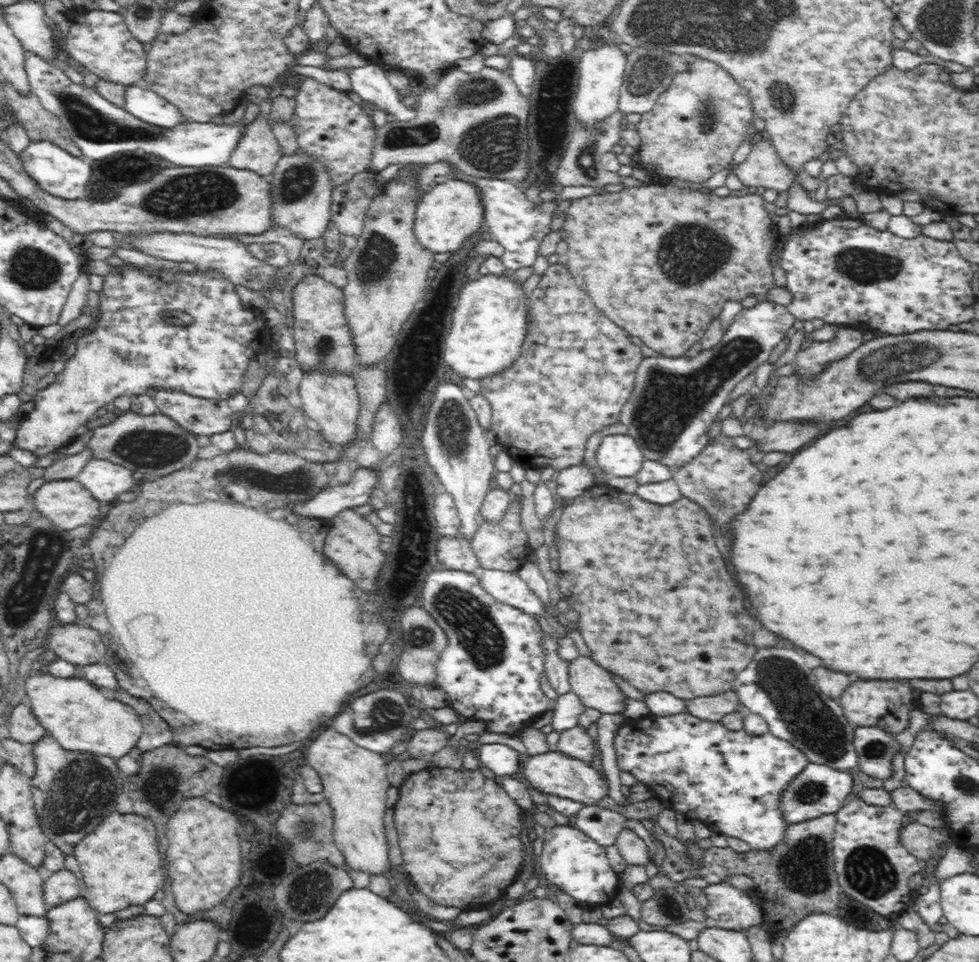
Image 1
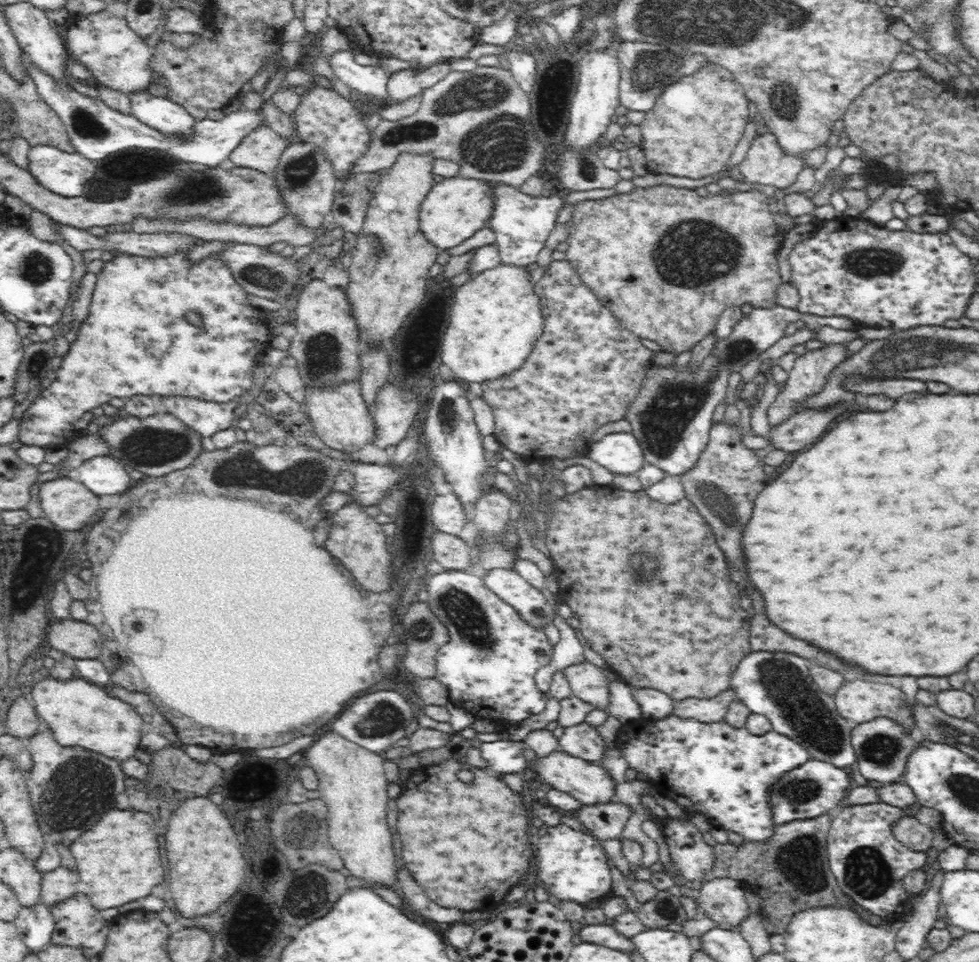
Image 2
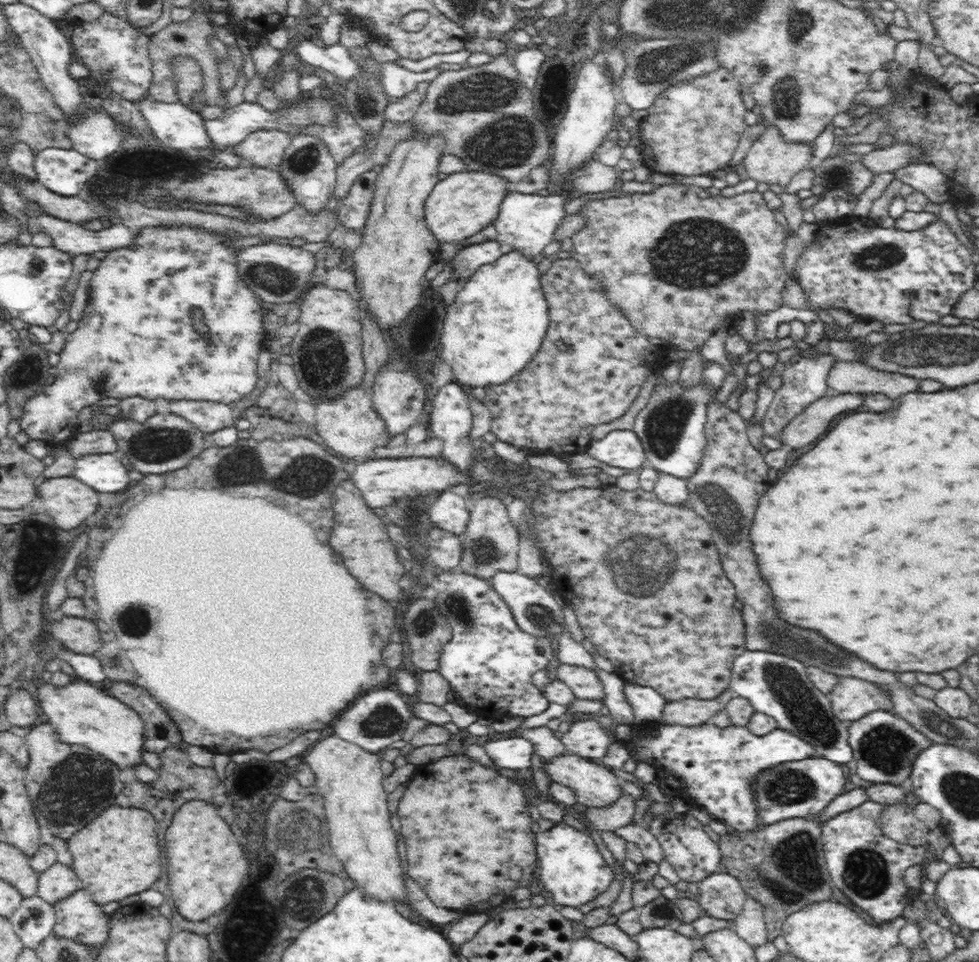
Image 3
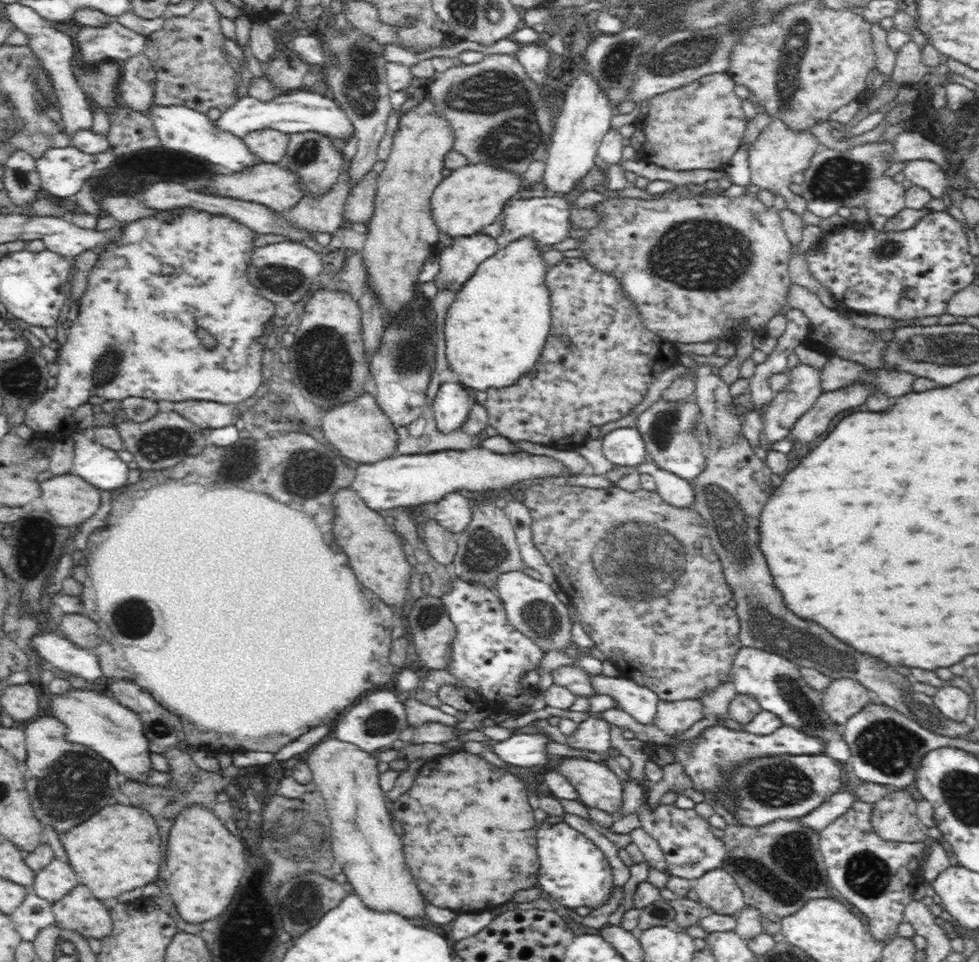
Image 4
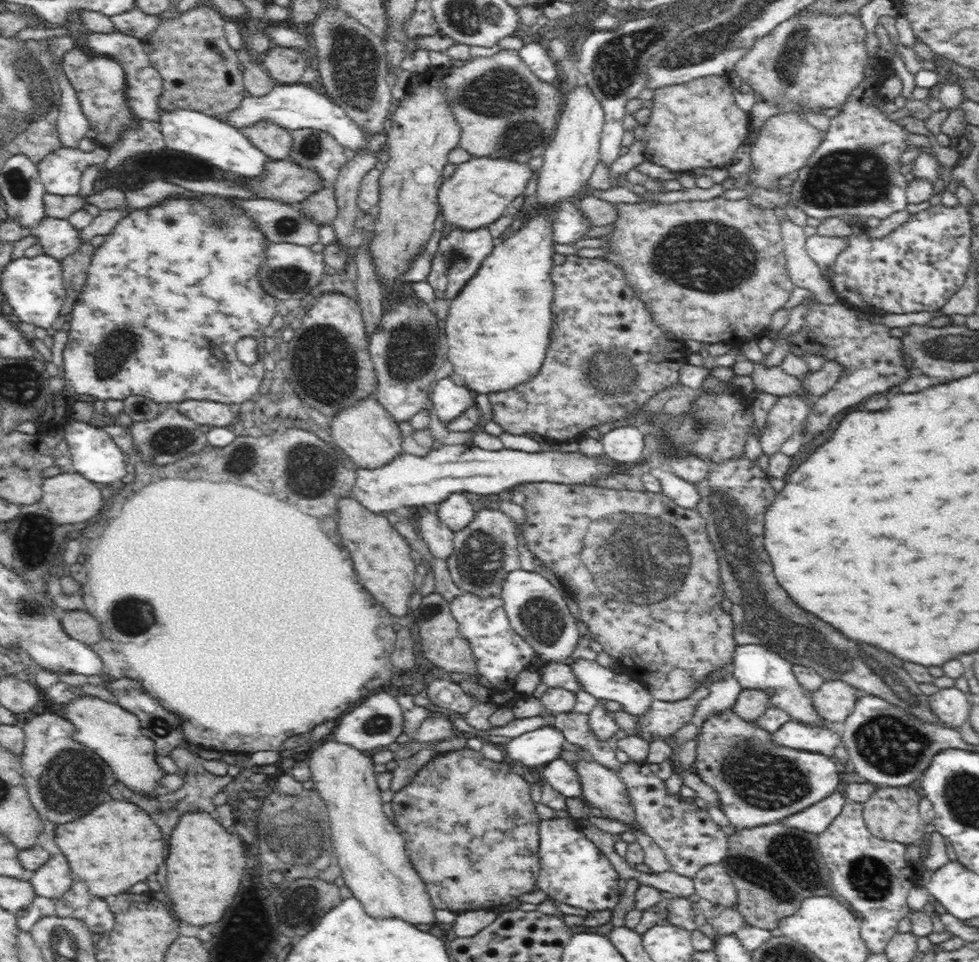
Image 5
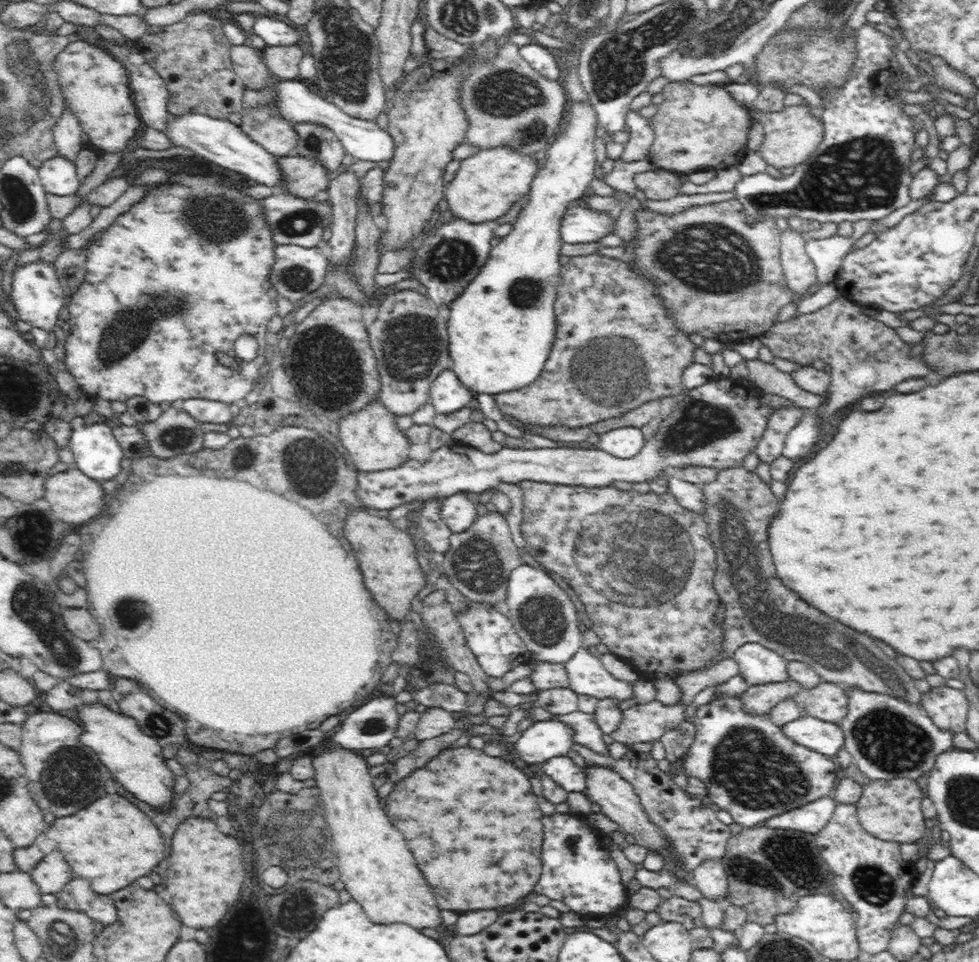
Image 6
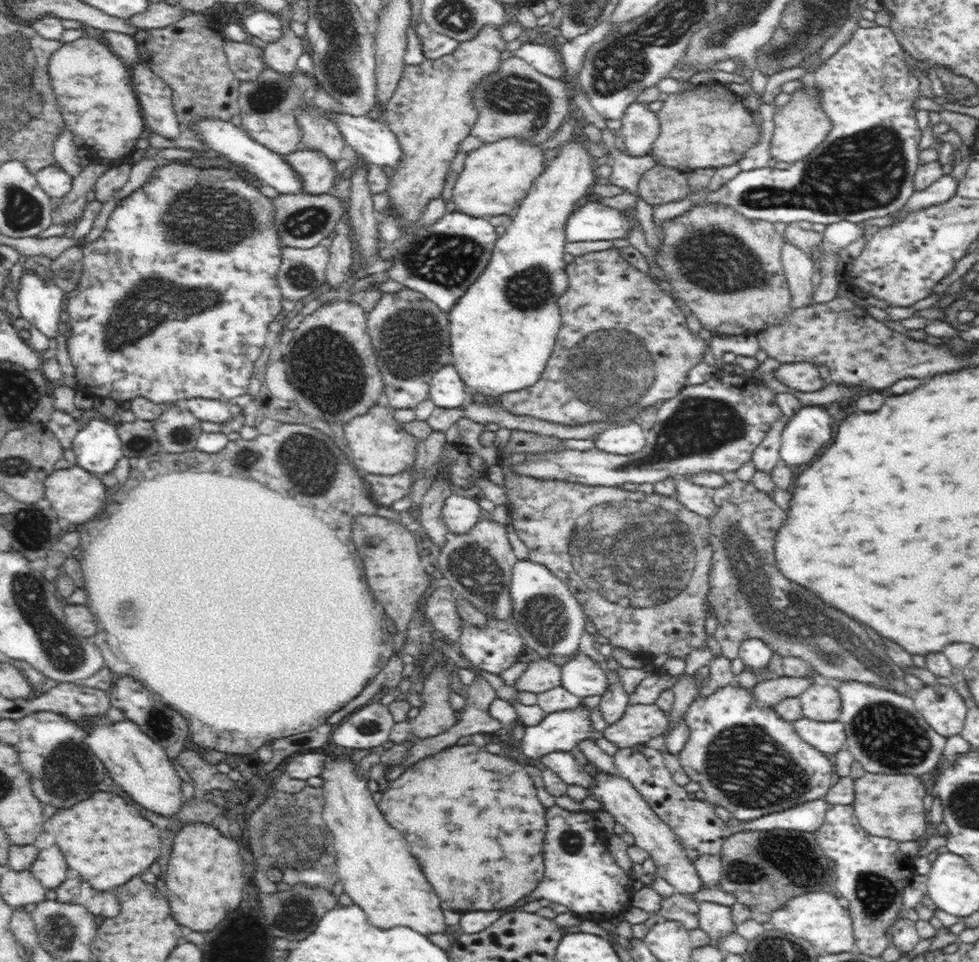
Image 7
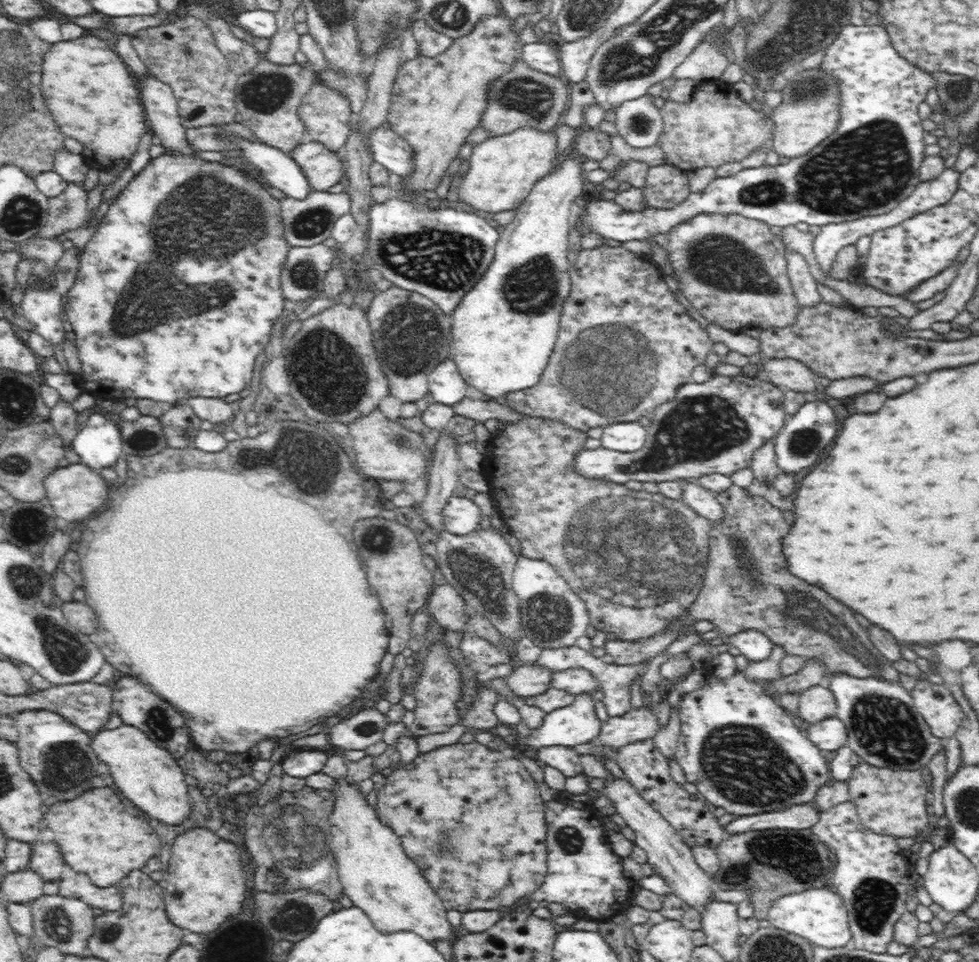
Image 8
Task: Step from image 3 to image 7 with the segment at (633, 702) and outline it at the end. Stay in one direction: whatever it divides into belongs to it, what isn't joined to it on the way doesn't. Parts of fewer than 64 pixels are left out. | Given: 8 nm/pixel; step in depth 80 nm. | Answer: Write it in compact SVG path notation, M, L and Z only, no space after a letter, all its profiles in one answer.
M584 654L578 655L575 659L567 662L565 665L561 665L561 684L568 692L579 696L581 698L587 696L596 696L604 694L604 690L608 688L608 681L606 681L606 675L604 671L600 668L602 664L598 663L596 660Z

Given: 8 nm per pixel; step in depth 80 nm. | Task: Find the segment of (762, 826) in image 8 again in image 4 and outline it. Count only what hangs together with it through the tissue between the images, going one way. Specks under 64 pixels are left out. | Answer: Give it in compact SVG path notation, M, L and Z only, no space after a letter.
M847 791L836 792L836 794L824 800L818 808L814 808L814 811L797 817L797 819L807 829L819 833L833 820L842 816L852 806L852 802L856 801L856 797Z

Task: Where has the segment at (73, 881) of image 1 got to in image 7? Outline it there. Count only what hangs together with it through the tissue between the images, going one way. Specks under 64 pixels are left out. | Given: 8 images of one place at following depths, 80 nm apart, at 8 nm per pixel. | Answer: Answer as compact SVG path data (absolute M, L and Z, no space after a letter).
M58 846L39 850L38 858L30 872L42 884L44 889L56 889L64 880L67 880L66 870L69 867L63 858Z

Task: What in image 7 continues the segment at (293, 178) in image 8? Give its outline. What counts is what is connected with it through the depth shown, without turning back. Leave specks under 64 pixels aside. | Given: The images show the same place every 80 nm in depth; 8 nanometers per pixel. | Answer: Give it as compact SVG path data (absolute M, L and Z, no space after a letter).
M204 117L196 120L197 123L193 126L193 130L200 132L203 141L210 150L218 152L220 156L224 156L228 162L244 168L246 172L254 174L254 178L262 180L264 185L272 186L280 194L297 195L303 192L303 183L294 171L290 164L287 164L284 155L279 155L277 152L271 151L263 144L256 142L246 132L242 131L242 127L234 126L230 121L222 121L222 119L210 119Z

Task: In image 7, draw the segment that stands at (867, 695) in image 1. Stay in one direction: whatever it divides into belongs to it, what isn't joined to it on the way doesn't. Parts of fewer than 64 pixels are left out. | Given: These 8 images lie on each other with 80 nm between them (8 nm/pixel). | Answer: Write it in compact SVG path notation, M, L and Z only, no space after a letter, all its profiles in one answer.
M814 683L798 697L804 717L817 721L839 720L840 695L836 689Z

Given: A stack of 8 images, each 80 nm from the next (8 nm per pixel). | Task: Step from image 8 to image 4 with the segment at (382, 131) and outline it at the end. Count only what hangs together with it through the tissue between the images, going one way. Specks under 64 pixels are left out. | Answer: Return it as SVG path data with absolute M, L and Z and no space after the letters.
M304 86L298 90L278 92L272 100L258 100L244 93L234 106L221 112L220 118L215 121L215 126L242 139L252 131L273 128L289 135L314 131L332 138L344 139L346 142L354 135L355 128L349 116L337 105L330 94L328 96L317 94L304 89Z

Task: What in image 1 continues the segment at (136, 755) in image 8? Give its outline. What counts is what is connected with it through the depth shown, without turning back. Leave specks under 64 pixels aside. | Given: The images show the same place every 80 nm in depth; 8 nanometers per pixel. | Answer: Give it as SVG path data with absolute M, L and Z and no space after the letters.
M41 674L29 676L24 684L35 718L66 750L119 759L128 755L143 736L145 721L134 708L108 697L89 680Z

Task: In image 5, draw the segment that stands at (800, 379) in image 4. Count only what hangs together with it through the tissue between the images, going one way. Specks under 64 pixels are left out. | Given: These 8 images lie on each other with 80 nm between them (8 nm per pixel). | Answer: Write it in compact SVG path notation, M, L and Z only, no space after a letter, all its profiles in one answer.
M780 396L767 414L765 428L758 438L762 454L769 456L781 452L782 445L803 426L814 404L814 398L805 396Z

